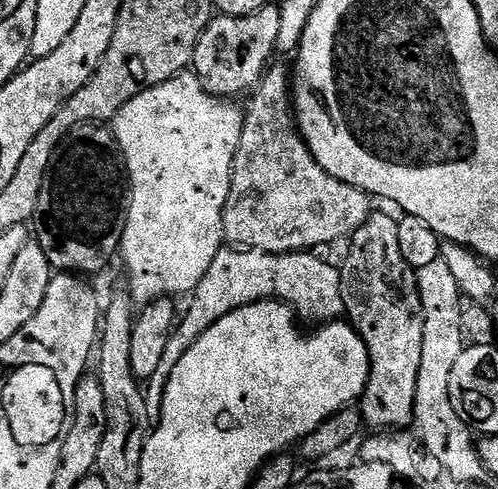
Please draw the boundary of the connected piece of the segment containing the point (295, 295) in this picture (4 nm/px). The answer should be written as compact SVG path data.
M224 248L214 256L214 264L202 276L190 295L192 303L188 311L183 311L178 325L170 336L170 344L166 344L166 353L158 363L158 372L147 383L146 397L149 411L160 409L160 401L164 398L164 389L170 380L170 372L182 360L182 356L203 330L208 330L222 316L231 310L249 306L255 302L275 300L291 304L301 319L312 318L316 314L317 323L327 324L333 320L345 317L342 304L342 280L340 266L331 266L324 258L319 258L316 252L301 252L298 254L267 254L261 250L246 250L243 248Z

